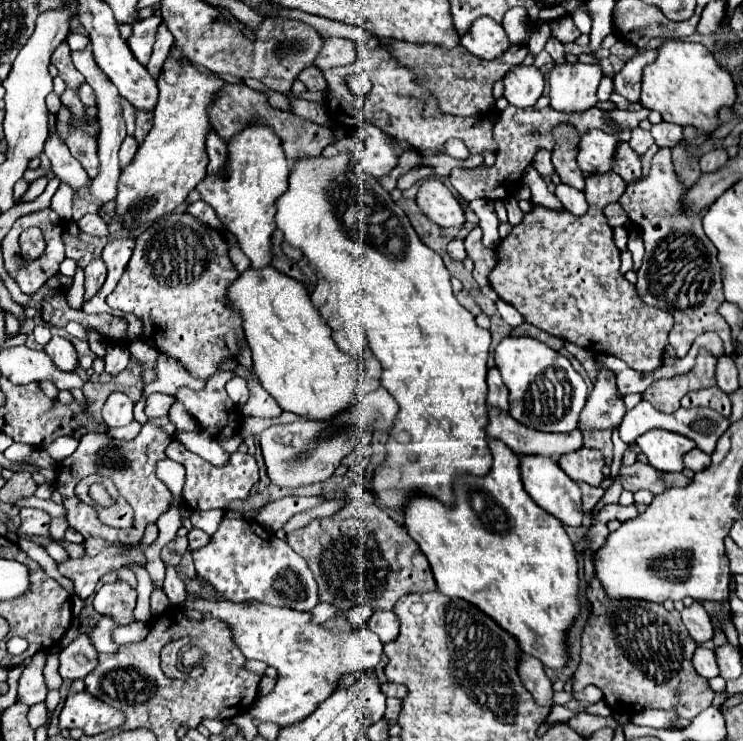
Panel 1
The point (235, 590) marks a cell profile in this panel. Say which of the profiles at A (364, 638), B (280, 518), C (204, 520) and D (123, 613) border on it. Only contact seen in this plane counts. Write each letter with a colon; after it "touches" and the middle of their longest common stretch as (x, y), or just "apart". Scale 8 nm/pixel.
A: touches (280, 606)
B: touches (264, 527)
C: touches (217, 527)
D: apart

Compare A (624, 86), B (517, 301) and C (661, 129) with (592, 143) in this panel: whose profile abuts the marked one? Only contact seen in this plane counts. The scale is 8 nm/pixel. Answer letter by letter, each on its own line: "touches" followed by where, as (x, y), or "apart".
A: apart
B: touches (597, 172)
C: apart

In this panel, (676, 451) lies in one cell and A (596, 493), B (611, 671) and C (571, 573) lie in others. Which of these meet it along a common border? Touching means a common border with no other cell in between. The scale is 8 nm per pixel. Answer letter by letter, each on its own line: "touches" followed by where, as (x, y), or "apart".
A: apart
B: apart
C: apart

